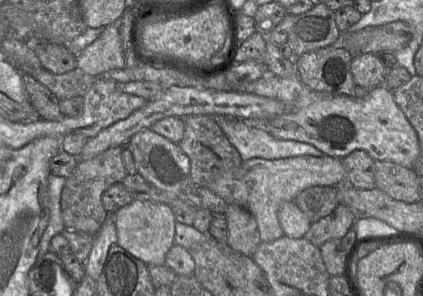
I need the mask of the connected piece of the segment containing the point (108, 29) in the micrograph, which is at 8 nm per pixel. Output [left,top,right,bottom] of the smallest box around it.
[76,19,126,78]

